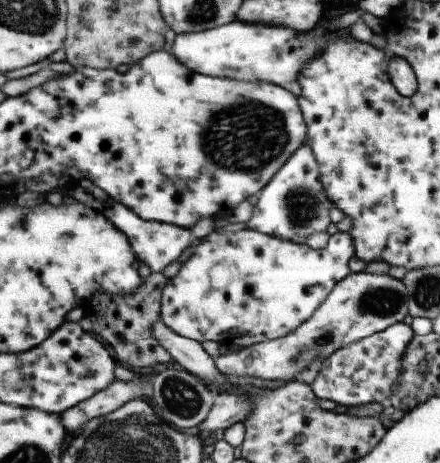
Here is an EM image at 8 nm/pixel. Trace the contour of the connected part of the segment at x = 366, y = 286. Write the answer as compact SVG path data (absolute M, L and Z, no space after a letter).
M349 272L344 279L334 284L324 301L292 333L245 348L230 349L230 353L217 356L213 362L216 369L226 377L248 376L286 383L294 380L294 375L300 373L316 357L327 358L345 345L402 322L406 314L407 291L401 280L388 274Z

